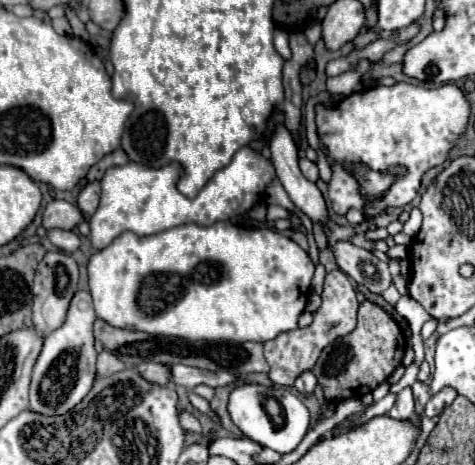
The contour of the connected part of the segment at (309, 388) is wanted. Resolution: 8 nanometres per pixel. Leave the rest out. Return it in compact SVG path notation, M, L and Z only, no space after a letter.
M304 372L302 376L298 376L298 380L294 382L294 388L302 394L302 396L312 396L314 388L316 388L316 376L312 372Z

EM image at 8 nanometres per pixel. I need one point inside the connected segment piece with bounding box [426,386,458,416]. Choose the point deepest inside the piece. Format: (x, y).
(439, 401)

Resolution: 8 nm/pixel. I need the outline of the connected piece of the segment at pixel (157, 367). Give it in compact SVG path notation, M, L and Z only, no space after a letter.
M142 362L142 364L136 364L134 366L136 372L140 372L140 376L152 384L168 384L170 380L170 374L166 372L166 366L164 364L156 364L156 362Z

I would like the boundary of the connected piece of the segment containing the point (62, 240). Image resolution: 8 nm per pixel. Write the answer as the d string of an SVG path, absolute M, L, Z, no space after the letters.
M50 230L50 232L48 232L48 238L50 238L50 242L52 242L58 250L68 252L68 254L72 254L72 252L76 252L76 250L80 248L80 238L78 238L76 232Z

